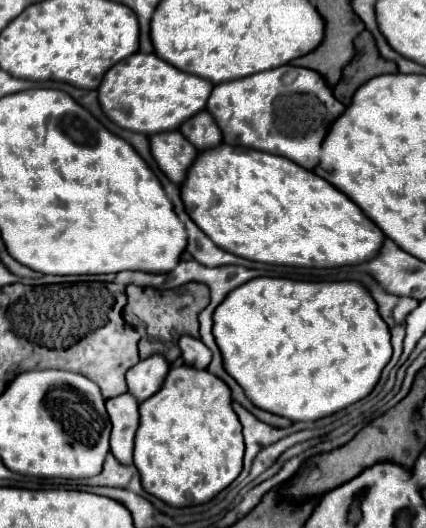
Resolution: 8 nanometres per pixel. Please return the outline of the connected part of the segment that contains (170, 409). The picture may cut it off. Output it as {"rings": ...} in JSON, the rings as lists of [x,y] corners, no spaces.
{"rings":[[[188,365],[172,367],[160,391],[140,403],[140,425],[134,439],[134,465],[142,475],[142,487],[164,503],[172,507],[186,507],[210,501],[240,475],[242,455],[242,427],[232,409],[230,389],[210,371]]]}

